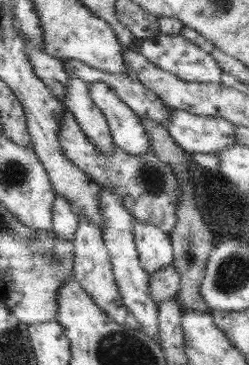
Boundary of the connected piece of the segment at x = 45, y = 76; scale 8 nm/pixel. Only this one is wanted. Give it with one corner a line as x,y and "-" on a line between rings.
28,40
25,42
25,52
35,75
46,84
56,98
63,102
69,76
63,68
62,60
35,49

